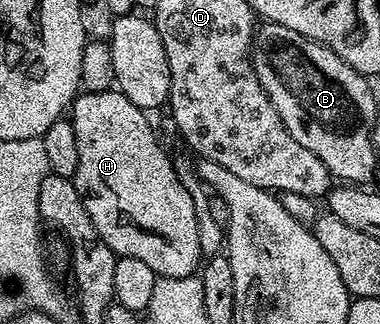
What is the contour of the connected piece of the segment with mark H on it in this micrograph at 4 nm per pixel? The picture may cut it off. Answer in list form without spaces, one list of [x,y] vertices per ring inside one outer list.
[[[118,90],[84,92],[71,101],[69,119],[73,134],[77,134],[77,170],[73,177],[75,188],[81,194],[85,210],[97,234],[116,254],[145,262],[156,277],[185,278],[196,275],[201,264],[203,247],[197,239],[197,214],[189,190],[177,178],[172,157],[159,145],[151,133],[148,113],[133,106],[129,98]]]

